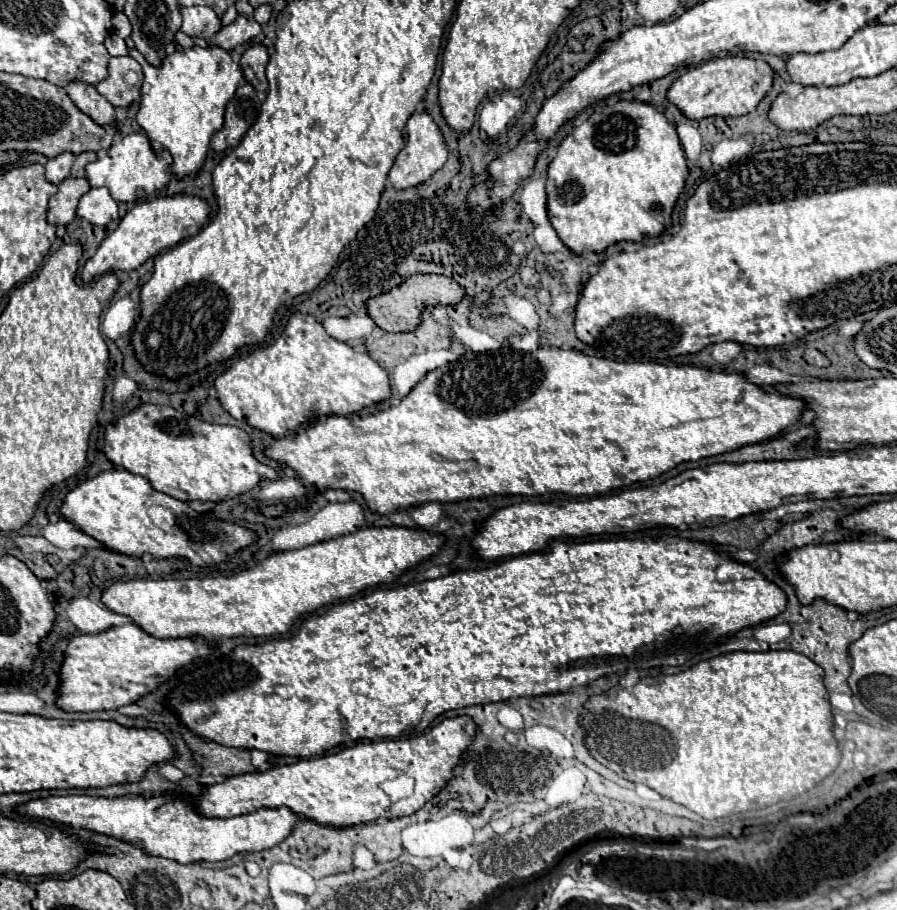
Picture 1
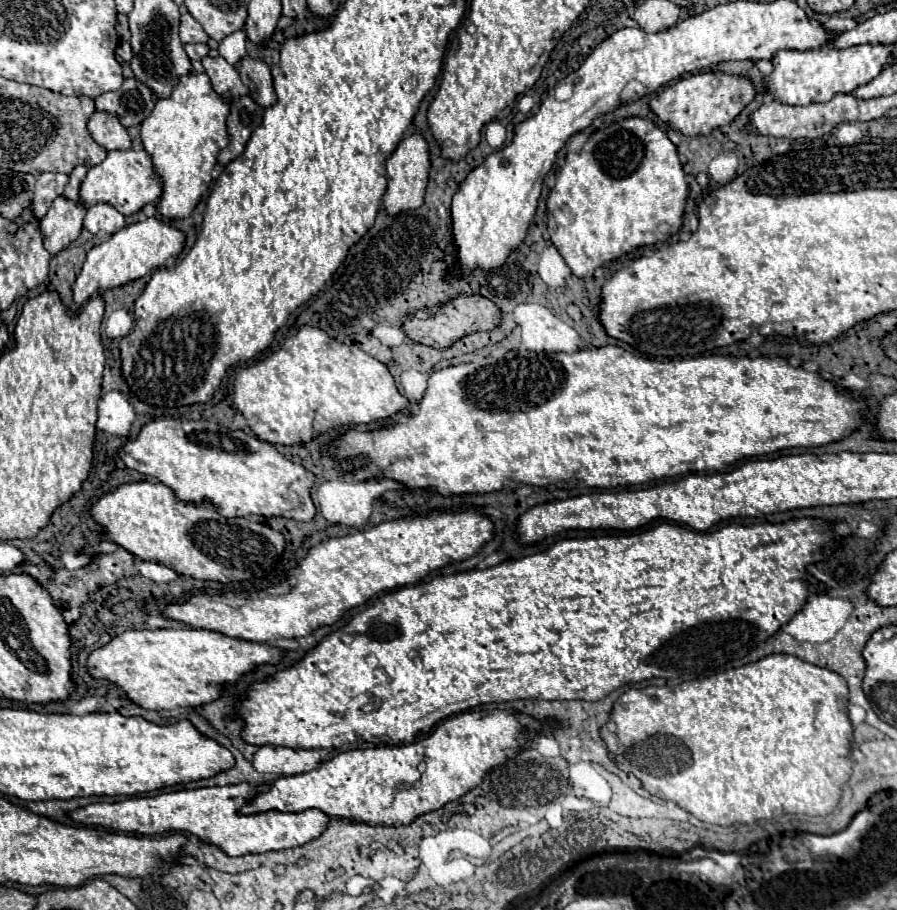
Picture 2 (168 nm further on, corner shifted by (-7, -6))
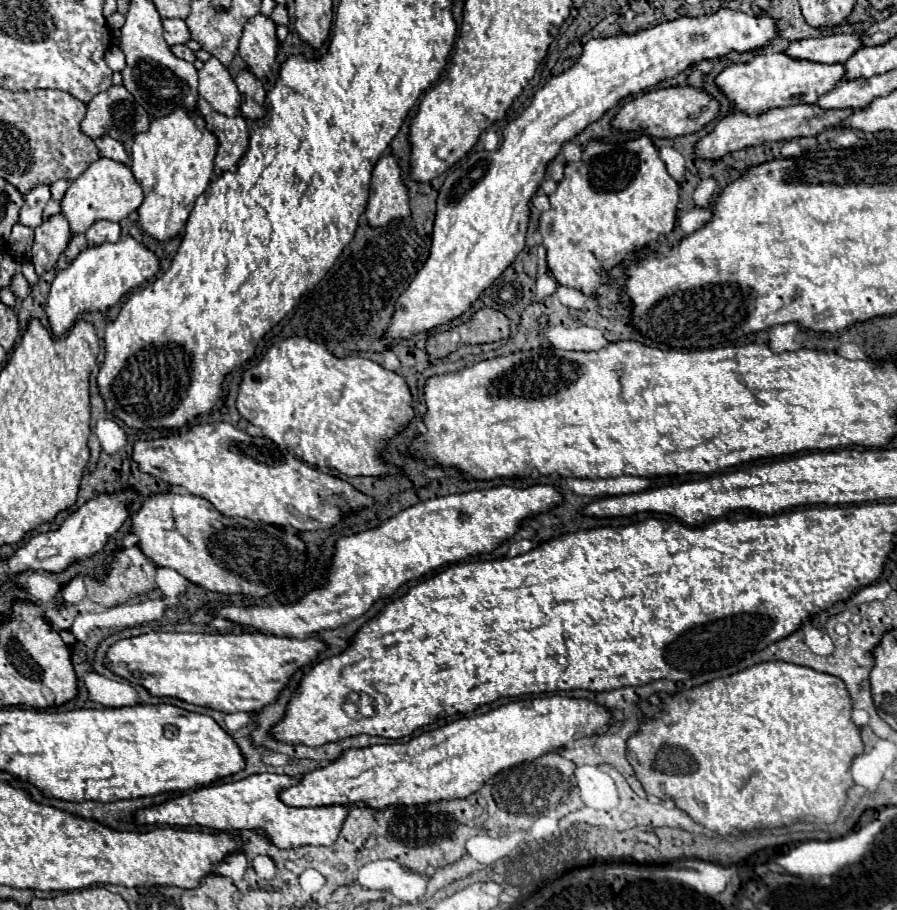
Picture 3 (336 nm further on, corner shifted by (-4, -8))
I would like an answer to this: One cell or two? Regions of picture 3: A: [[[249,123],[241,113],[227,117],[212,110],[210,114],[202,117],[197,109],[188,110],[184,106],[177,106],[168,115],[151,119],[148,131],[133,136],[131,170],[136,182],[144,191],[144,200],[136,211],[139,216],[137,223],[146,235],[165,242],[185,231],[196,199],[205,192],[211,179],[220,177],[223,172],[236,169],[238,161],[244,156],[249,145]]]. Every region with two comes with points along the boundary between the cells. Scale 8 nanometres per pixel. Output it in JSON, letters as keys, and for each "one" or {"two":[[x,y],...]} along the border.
{"A":{"two":[[203,117],[207,127],[213,133],[218,143],[212,161],[212,174],[214,177]]}}

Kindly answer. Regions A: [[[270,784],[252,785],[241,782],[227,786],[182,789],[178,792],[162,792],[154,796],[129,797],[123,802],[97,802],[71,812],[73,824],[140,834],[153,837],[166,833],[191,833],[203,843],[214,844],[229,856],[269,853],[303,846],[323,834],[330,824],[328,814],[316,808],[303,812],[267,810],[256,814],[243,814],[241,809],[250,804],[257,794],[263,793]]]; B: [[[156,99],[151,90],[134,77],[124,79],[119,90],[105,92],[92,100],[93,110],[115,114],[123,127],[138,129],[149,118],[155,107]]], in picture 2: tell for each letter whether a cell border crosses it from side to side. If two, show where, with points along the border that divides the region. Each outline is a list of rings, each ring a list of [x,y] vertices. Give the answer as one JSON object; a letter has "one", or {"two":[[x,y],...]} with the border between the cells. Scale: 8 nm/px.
{"A":"one","B":"one"}

